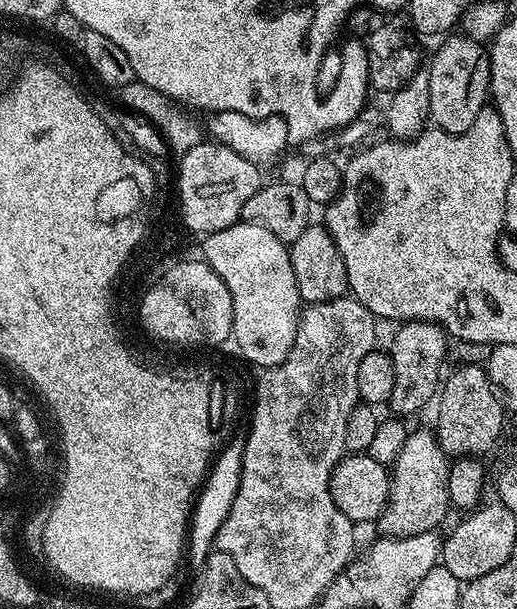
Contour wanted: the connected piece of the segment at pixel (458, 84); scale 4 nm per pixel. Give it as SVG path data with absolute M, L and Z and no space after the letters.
M452 34L432 56L432 64L427 65L430 74L430 106L428 115L431 123L442 132L462 134L470 130L474 118L490 100L490 66L485 45L471 36Z

